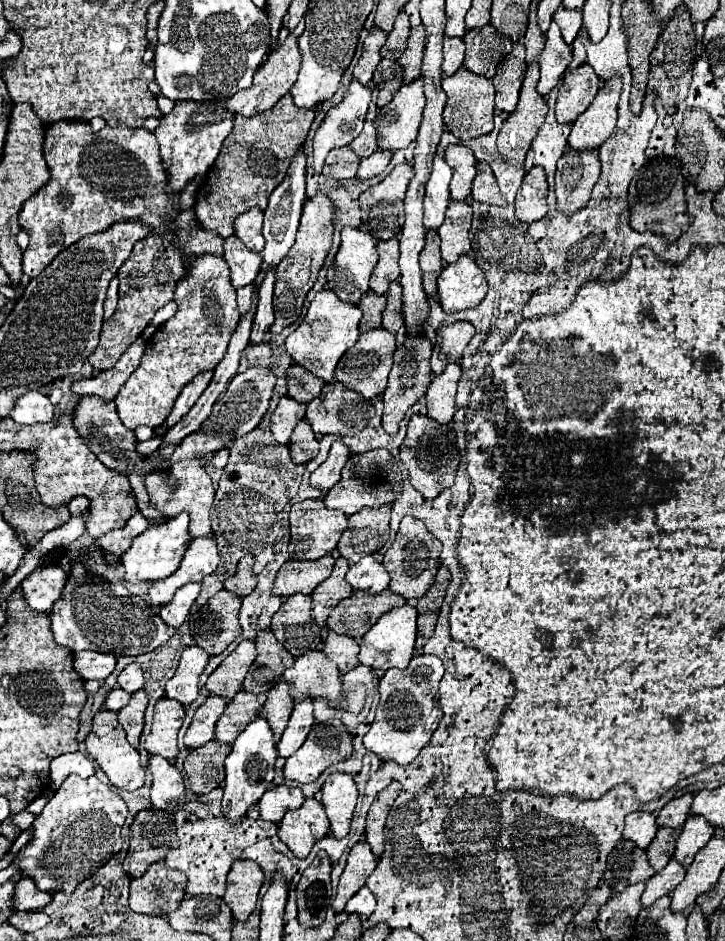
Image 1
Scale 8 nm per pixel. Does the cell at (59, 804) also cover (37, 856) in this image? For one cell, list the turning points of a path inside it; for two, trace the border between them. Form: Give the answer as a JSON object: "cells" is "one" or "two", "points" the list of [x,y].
{"cells":"one","points":[[46,829]]}

